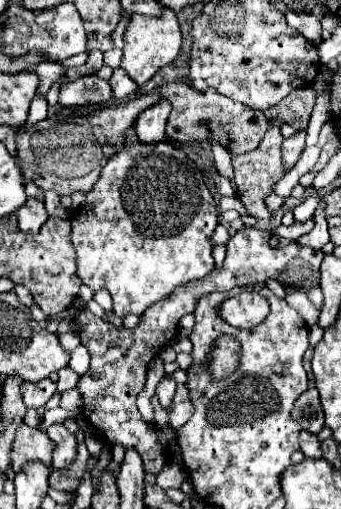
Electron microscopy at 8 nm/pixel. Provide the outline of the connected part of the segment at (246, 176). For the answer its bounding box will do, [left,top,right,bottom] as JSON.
[232,127,284,219]

